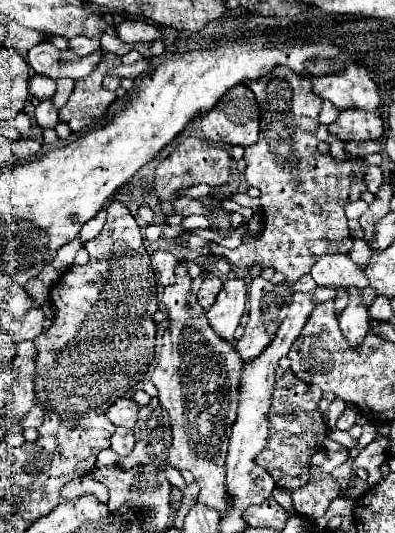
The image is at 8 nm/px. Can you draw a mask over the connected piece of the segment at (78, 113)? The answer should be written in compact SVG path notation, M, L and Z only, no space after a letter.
M101 50L101 54L103 60L99 62L99 66L87 78L75 82L73 94L59 110L59 120L65 122L71 132L85 132L95 126L95 122L99 122L107 114L107 108L117 100L115 92L103 88L103 78L105 72L121 64L121 58L113 56L111 60L111 52L105 50Z

